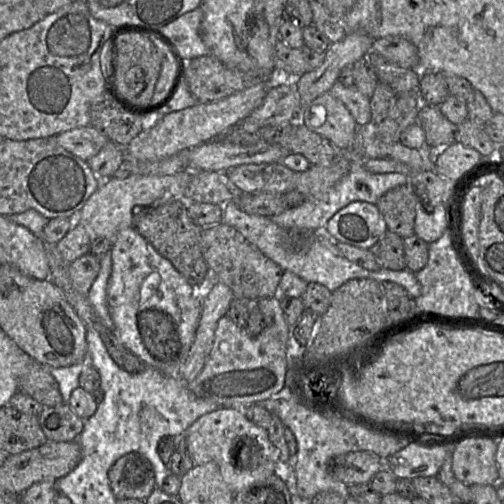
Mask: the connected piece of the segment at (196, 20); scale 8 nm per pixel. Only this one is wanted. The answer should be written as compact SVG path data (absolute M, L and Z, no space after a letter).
M199 7L181 15L159 29L169 37L185 61L211 55L202 39L202 20L203 11Z

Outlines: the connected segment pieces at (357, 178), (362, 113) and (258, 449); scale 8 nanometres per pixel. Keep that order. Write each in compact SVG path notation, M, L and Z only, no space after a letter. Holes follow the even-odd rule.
M352 150L338 151L340 154L345 154L346 158L350 158L350 170L321 197L307 198L300 206L287 208L272 217L247 214L237 206L235 200L231 200L223 205L222 223L237 229L283 271L292 272L307 283L318 283L334 292L351 279L370 278L379 283L386 281L396 283L402 286L411 298L416 299L421 294L421 285L415 273L407 268L400 271L386 268L381 268L379 271L364 269L344 257L337 248L338 241L325 233L325 226L330 218L348 204L354 201L376 204L387 191L408 183L409 177L397 172L372 173L365 168L365 159L360 154Z
M336 81L329 92L344 103L358 127L370 127L370 98L358 91L355 85L346 87Z
M223 408L205 414L186 430L185 436L194 466L216 463L223 480L235 495L241 495L254 484L265 481L279 471L280 451L269 440L268 431L248 420L240 410ZM246 441L255 447L249 445L242 449L241 444Z

